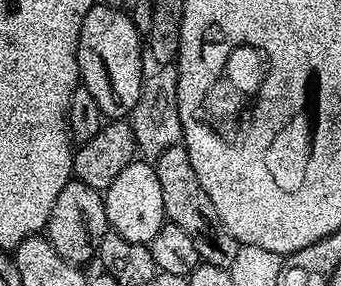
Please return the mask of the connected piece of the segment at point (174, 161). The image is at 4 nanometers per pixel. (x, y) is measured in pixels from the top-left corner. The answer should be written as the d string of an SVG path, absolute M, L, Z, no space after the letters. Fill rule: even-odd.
M183 145L166 148L160 156L154 159L154 166L158 173L158 185L162 188L162 205L165 220L178 229L183 229L194 241L194 249L198 249L201 263L232 268L234 257L238 257L241 244L222 225L222 217L218 217L218 209L214 209L214 201L202 189L202 181L198 181L198 173L194 173L194 165L190 165L190 153L186 153Z

